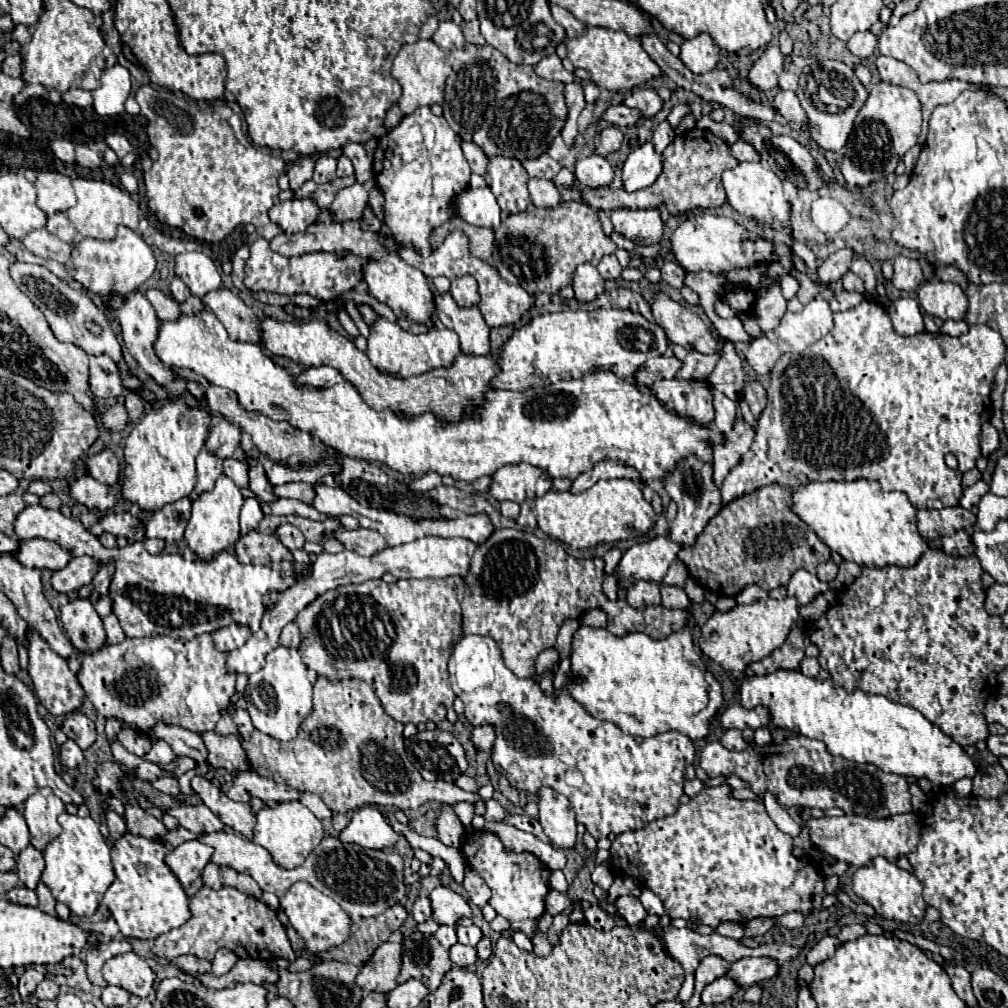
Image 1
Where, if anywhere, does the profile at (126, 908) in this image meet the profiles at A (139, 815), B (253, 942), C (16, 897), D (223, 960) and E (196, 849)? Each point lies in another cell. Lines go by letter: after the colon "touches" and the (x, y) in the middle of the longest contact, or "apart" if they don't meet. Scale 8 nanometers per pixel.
A: touches (144, 836)
B: touches (179, 925)
C: apart
D: apart
E: touches (172, 871)

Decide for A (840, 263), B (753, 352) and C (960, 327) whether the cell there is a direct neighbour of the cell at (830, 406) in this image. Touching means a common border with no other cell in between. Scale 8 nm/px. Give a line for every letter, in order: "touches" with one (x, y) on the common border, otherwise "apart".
A: apart
B: touches (774, 364)
C: touches (955, 336)

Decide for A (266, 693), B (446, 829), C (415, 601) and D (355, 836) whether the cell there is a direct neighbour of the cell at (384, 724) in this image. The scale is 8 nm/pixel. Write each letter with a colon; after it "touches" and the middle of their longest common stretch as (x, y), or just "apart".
A: touches (298, 728)
B: touches (445, 803)
C: touches (372, 689)
D: touches (367, 805)

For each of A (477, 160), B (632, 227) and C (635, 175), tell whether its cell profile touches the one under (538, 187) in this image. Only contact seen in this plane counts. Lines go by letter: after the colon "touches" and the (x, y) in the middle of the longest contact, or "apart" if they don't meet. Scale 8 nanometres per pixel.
A: apart
B: apart
C: apart

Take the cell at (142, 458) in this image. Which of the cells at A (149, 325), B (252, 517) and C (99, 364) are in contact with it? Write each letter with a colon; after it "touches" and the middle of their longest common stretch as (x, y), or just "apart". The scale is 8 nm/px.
A: touches (174, 398)
B: apart
C: apart

